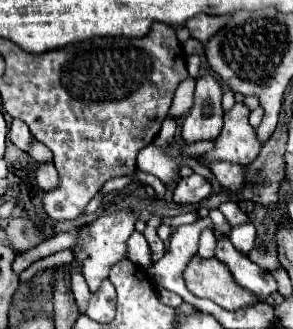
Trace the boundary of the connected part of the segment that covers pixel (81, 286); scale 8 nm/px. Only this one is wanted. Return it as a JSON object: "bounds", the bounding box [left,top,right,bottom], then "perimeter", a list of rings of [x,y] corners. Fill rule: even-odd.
{"bounds":[72,268,90,312],"perimeter":[[[74,268],[72,270],[72,294],[78,302],[78,308],[80,312],[86,312],[86,306],[88,306],[88,298],[90,298],[90,290],[88,290],[88,284],[84,280],[84,274],[80,268]]]}

